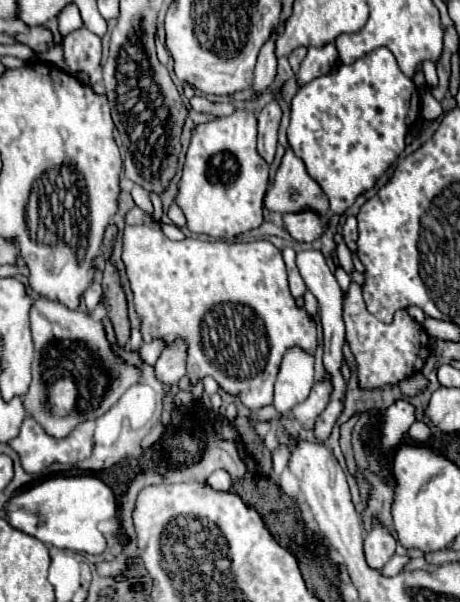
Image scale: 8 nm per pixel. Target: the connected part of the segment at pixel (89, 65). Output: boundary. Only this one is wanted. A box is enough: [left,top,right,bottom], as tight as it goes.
[64,29,102,73]

